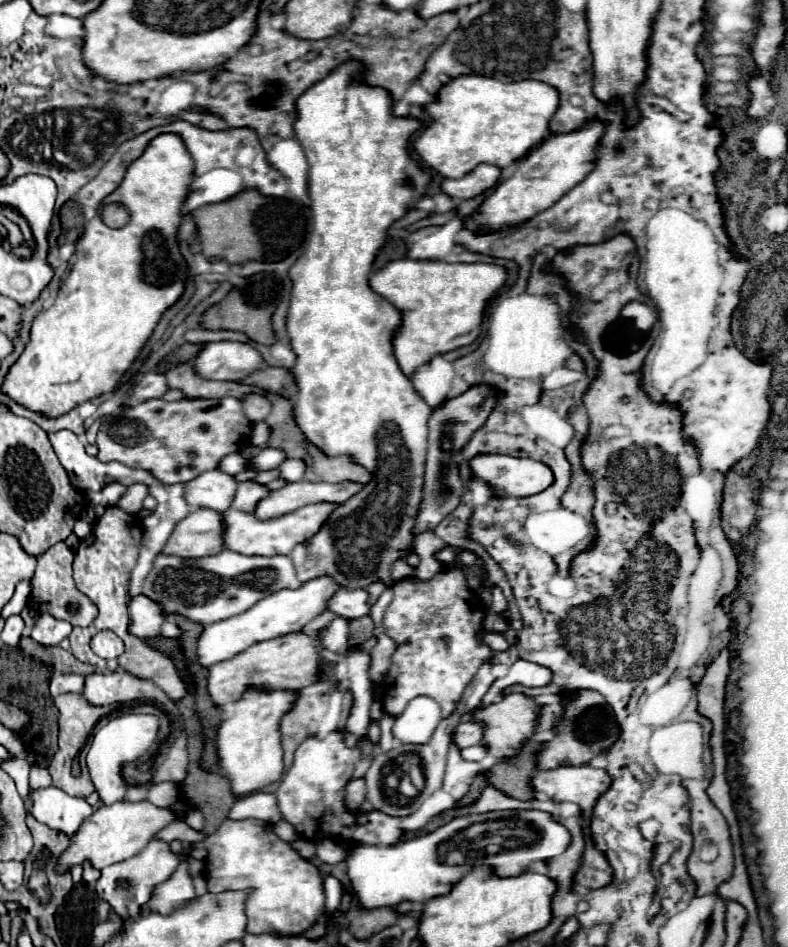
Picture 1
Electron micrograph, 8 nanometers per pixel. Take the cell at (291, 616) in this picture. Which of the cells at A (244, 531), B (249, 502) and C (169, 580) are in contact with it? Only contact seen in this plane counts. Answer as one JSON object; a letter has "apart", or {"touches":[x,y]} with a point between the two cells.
{"A":"apart","B":"apart","C":{"touches":[253,604]}}

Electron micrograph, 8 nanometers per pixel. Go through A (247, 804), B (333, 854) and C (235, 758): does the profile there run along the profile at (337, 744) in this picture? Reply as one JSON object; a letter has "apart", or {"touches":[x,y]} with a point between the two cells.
{"A":{"touches":[278,805]},"B":{"touches":[333,841]},"C":{"touches":[282,777]}}

